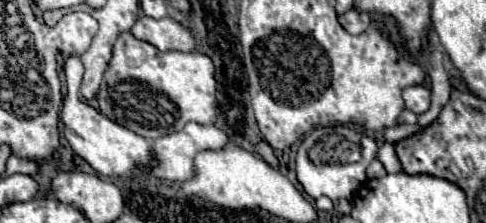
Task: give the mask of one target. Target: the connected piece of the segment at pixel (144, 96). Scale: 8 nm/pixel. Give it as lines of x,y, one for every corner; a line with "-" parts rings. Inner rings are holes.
121,33
113,47
113,59
105,73
101,91
97,95
101,113
131,129
133,133
145,139
157,139
169,135
173,131
181,131
185,123
195,121
201,125
209,125
215,121
215,67
207,55
201,53
179,53
179,51
159,51
147,41
135,39
131,33

